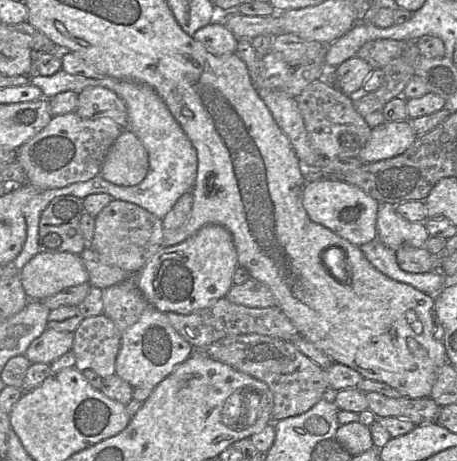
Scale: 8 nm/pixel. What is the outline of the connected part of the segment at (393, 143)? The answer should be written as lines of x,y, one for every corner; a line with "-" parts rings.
409,119
384,122
372,129
357,158
362,163
369,163
400,155
417,137

